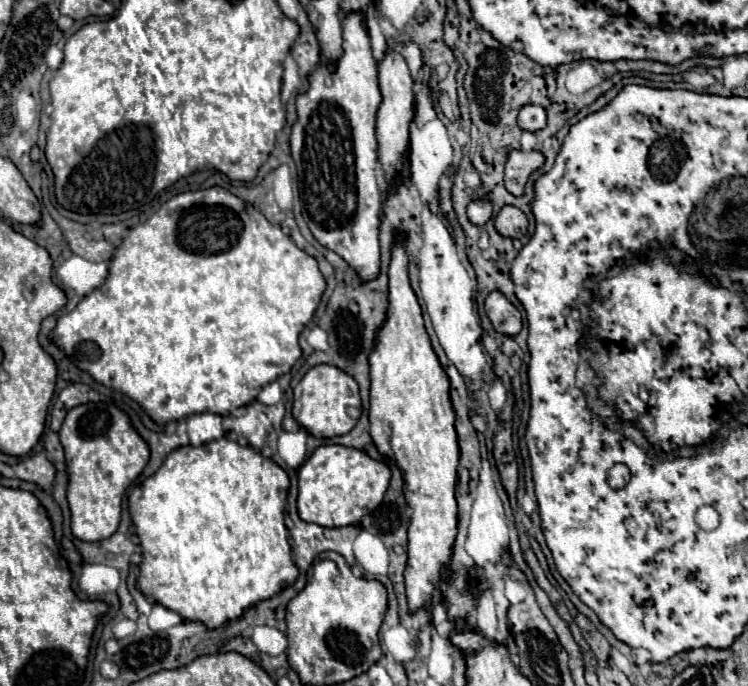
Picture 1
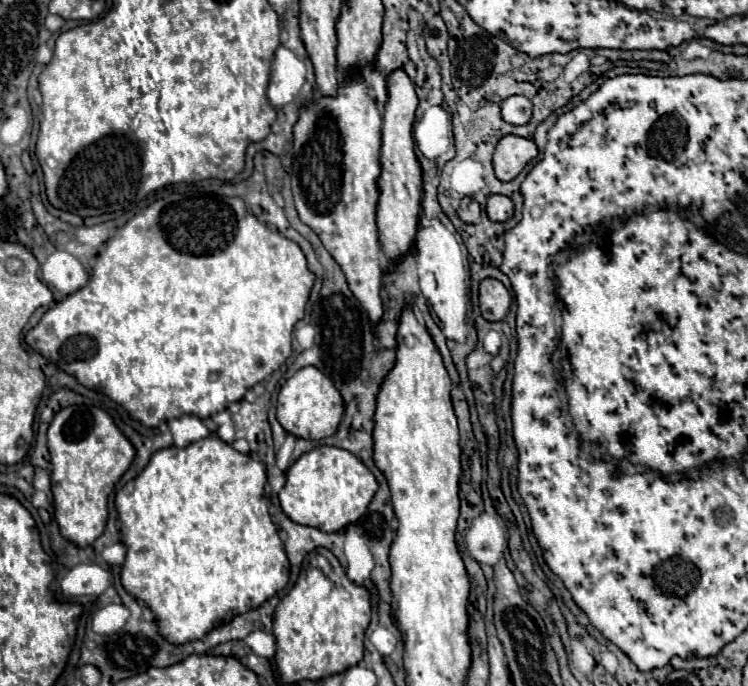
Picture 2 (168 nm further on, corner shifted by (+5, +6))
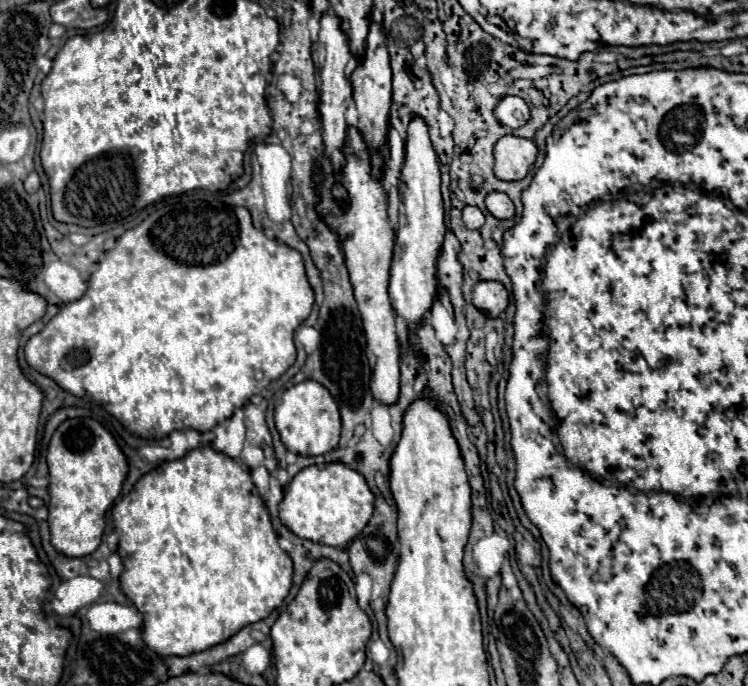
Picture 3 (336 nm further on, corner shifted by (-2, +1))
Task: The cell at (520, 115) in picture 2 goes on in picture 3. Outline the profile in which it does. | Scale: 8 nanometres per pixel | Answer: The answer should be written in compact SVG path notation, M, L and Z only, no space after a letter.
M508 95L498 101L498 105L494 107L494 115L502 125L516 129L528 121L528 105L524 103L524 99Z

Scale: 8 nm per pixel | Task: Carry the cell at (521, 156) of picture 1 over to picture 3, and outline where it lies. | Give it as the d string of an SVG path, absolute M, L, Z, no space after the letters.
M504 135L494 145L494 175L504 181L524 179L536 155L538 149L532 139Z

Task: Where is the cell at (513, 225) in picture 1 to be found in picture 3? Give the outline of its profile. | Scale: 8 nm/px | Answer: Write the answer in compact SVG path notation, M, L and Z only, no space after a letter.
M492 191L486 199L486 209L496 217L496 219L512 219L514 217L514 203L506 193Z

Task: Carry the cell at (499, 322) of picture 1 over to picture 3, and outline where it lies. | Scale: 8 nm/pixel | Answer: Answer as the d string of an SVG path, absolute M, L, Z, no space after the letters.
M480 281L472 291L472 303L486 315L498 317L508 307L508 291L498 281Z

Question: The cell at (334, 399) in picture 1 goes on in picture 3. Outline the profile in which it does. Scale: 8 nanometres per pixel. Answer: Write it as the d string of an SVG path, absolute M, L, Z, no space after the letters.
M302 381L284 391L280 405L274 411L274 423L284 447L296 455L312 457L328 453L340 439L340 413L328 389L316 381Z

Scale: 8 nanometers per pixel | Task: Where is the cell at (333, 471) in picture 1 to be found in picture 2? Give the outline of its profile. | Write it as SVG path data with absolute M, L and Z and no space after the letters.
M319 446L303 454L289 470L287 484L279 492L283 512L297 524L317 526L325 532L343 530L367 510L377 492L373 472L351 452L335 446Z

